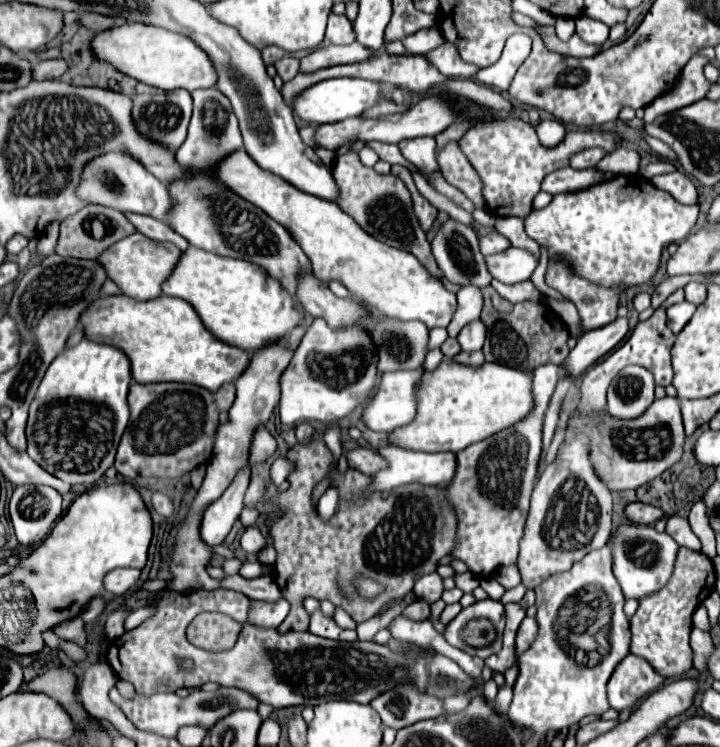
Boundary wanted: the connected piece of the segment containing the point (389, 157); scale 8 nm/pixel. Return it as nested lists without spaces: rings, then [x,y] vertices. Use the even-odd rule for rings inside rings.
[[[369,142],[369,146],[377,152],[377,156],[389,164],[401,164],[405,166],[409,172],[419,172],[417,166],[413,166],[409,160],[403,158],[403,154],[399,152],[397,144],[387,144],[387,142]]]

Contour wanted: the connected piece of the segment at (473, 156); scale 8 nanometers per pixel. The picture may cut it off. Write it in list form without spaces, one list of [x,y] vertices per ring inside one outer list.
[[[509,116],[505,120],[479,122],[473,128],[469,128],[467,134],[459,140],[463,154],[467,156],[467,160],[471,162],[471,166],[475,168],[483,182],[483,198],[487,202],[487,210],[493,216],[517,216],[517,218],[529,216],[529,212],[533,210],[533,198],[541,190],[543,178],[557,168],[569,166],[571,154],[595,146],[611,154],[613,150],[619,148],[619,144],[621,136],[613,132],[571,130],[565,134],[565,140],[561,140],[557,146],[545,148],[535,134],[535,126],[515,116]]]

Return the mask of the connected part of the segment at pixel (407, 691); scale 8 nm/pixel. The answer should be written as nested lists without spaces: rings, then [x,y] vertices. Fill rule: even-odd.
[[[397,686],[371,702],[385,726],[395,730],[411,726],[419,720],[443,716],[443,700],[417,692],[415,686]]]

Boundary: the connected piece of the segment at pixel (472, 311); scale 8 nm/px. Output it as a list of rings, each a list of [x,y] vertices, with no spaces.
[[[465,286],[457,292],[457,312],[453,314],[453,320],[447,326],[449,336],[457,336],[459,330],[469,324],[471,320],[477,320],[483,308],[483,296],[477,286]]]

